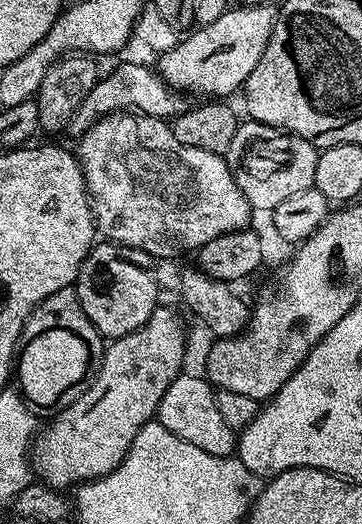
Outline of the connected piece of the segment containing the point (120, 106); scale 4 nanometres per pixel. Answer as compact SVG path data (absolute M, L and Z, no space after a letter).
M118 65L107 77L106 74L99 76L97 83L92 87L92 91L88 91L88 95L84 95L84 103L80 103L80 107L76 107L72 119L66 124L65 132L71 133L71 138L77 139L87 133L100 118L106 117L109 113L121 113L123 111L137 111L147 113L150 117L173 119L188 108L188 102L185 100L187 101L187 98L179 90L170 88L151 66L149 69L146 65Z

